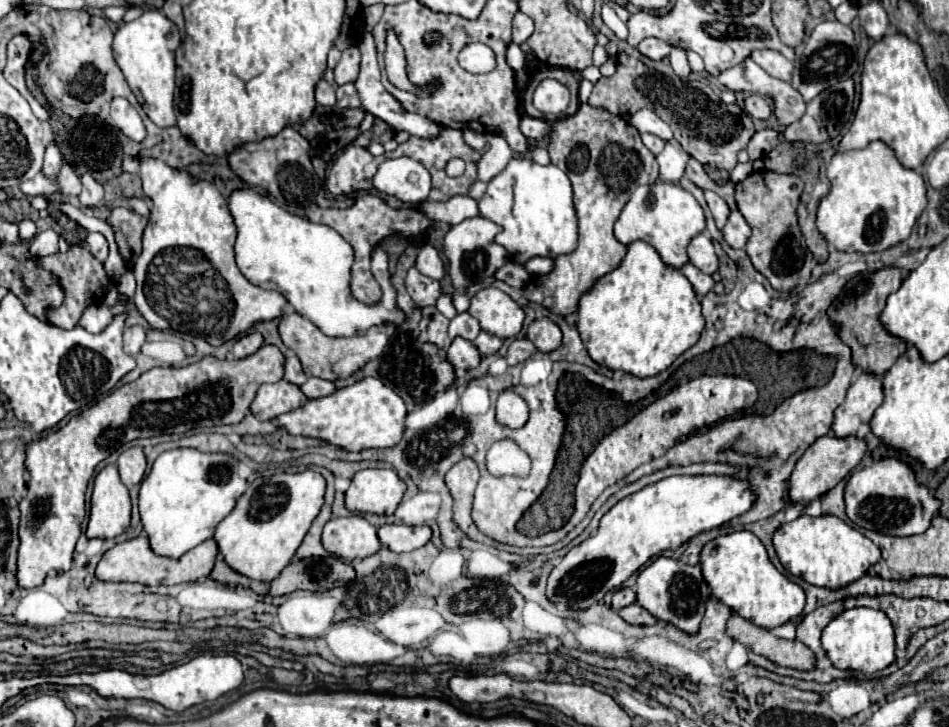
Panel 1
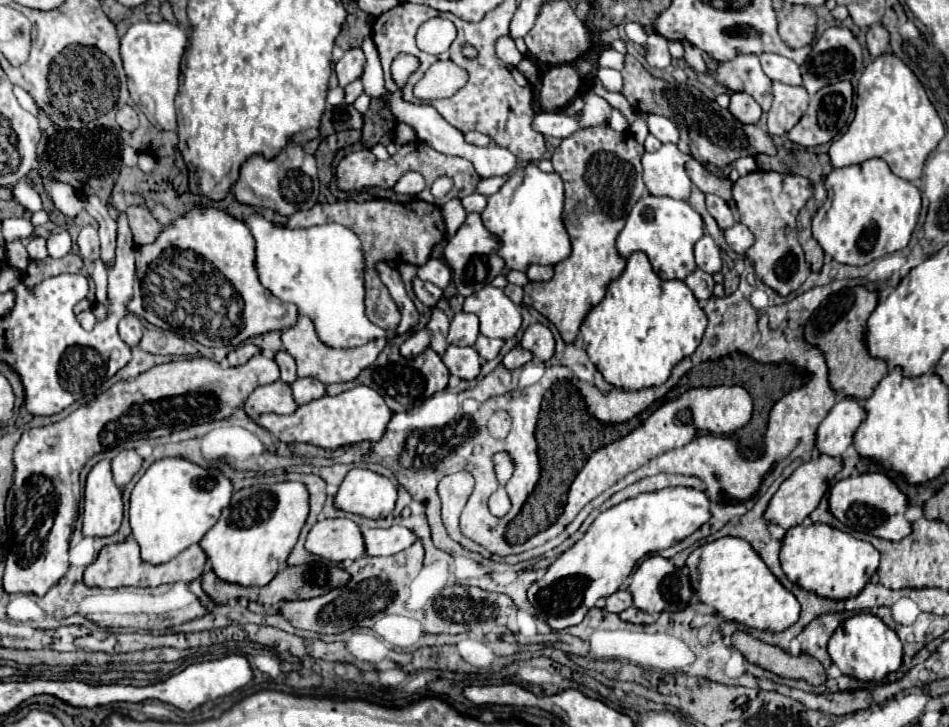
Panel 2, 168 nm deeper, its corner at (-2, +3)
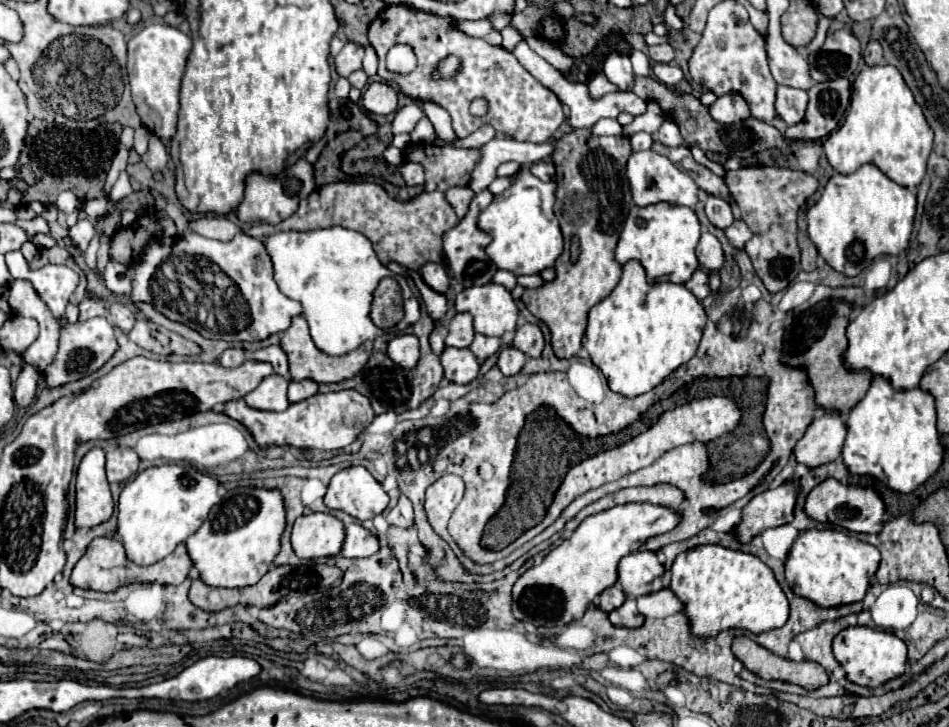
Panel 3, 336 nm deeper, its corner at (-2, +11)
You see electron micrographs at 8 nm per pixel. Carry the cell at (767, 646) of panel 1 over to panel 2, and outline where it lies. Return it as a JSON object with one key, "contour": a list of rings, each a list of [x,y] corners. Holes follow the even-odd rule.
{"contour":[[[736,631],[732,635],[732,645],[744,653],[750,663],[756,663],[780,677],[806,679],[812,685],[826,681],[826,671],[814,657],[806,653],[790,655],[784,649],[776,649],[776,645],[764,645],[764,641],[752,637],[746,631]]]}

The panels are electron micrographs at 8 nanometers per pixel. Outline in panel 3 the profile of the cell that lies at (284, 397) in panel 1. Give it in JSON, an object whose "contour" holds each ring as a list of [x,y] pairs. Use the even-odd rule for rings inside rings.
{"contour":[[[274,373],[274,375],[264,377],[264,381],[252,393],[248,393],[244,397],[244,401],[252,409],[284,411],[284,409],[288,409],[286,389],[288,389],[288,381]]]}

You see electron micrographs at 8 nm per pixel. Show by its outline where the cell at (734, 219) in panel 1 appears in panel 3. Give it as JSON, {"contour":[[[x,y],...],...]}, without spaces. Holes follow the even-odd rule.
{"contour":[[[734,221],[728,229],[726,229],[726,237],[728,237],[728,243],[732,247],[738,247],[742,249],[746,245],[746,241],[752,237],[752,231],[748,229],[748,225],[744,221]]]}

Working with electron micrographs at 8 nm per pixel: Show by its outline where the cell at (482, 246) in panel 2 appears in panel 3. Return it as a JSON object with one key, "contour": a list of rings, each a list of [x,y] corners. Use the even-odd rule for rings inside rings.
{"contour":[[[488,189],[480,191],[478,195],[474,195],[474,199],[472,199],[472,203],[470,203],[468,215],[466,215],[454,229],[450,229],[450,231],[444,233],[444,253],[446,253],[448,261],[450,261],[452,275],[454,275],[454,279],[456,279],[458,283],[462,283],[464,287],[486,285],[486,283],[492,281],[494,273],[498,271],[496,265],[494,265],[494,263],[488,259],[488,255],[484,253],[486,245],[488,245],[492,239],[490,239],[486,233],[482,233],[482,231],[478,229],[478,225],[476,225],[476,219],[478,219],[478,215],[480,215],[480,211],[492,203],[492,197],[494,197],[494,195],[492,195]]]}

